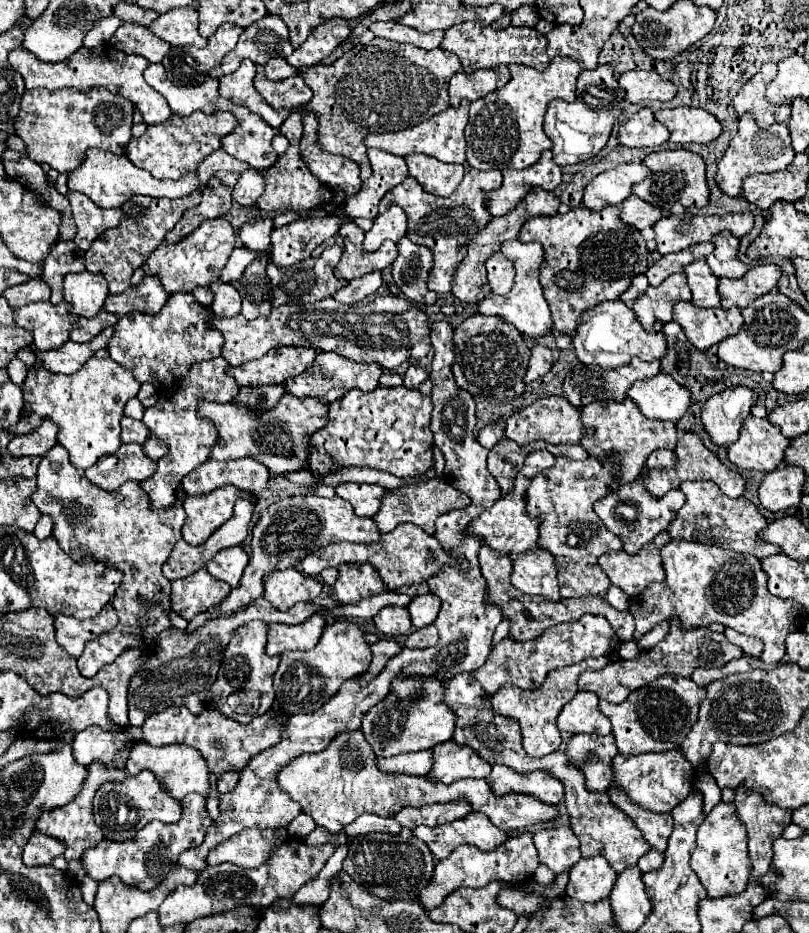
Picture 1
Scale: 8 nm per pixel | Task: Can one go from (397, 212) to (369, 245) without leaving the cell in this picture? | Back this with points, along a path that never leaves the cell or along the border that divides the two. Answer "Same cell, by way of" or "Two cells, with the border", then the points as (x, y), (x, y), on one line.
Same cell, by way of (373, 239)

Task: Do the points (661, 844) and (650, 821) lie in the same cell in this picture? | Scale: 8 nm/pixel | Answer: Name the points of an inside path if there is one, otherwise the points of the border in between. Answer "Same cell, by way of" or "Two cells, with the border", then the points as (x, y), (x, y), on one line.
Same cell, by way of (659, 843)

